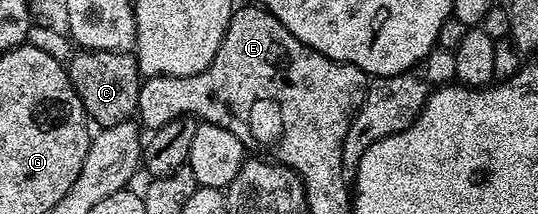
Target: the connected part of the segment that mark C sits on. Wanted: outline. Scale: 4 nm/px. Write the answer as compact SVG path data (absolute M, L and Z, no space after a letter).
M80 49L73 52L72 60L67 62L68 78L82 103L85 113L93 122L97 121L100 129L109 129L123 121L130 121L136 117L136 104L142 84L142 74L135 56L131 52L111 53L97 49Z

